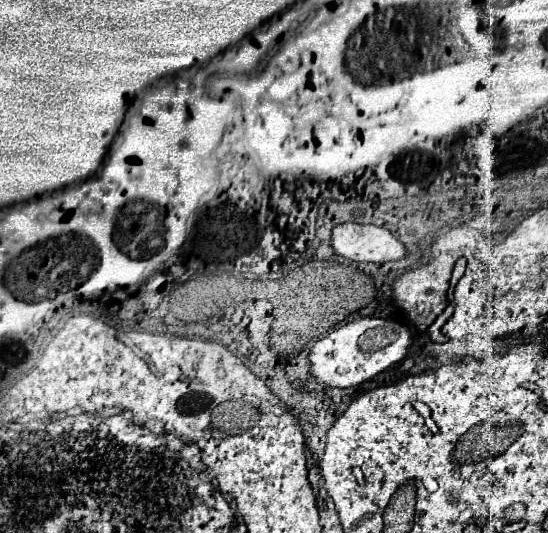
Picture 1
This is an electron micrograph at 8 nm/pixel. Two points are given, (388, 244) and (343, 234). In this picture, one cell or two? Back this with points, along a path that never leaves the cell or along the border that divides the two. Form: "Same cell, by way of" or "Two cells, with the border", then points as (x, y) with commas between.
Same cell, by way of (365, 241)

